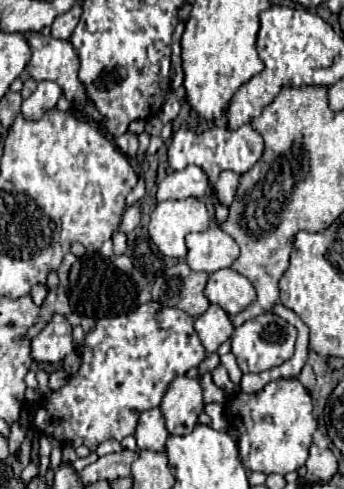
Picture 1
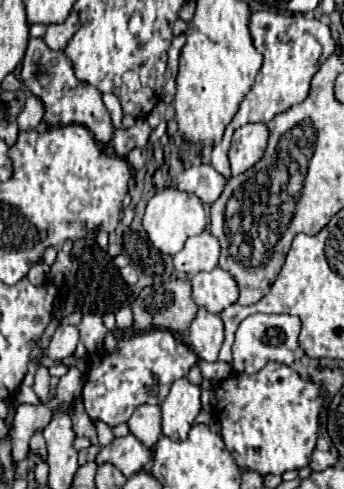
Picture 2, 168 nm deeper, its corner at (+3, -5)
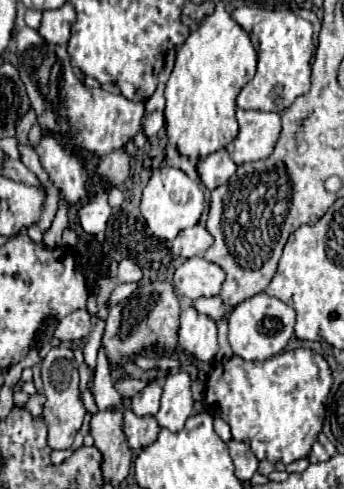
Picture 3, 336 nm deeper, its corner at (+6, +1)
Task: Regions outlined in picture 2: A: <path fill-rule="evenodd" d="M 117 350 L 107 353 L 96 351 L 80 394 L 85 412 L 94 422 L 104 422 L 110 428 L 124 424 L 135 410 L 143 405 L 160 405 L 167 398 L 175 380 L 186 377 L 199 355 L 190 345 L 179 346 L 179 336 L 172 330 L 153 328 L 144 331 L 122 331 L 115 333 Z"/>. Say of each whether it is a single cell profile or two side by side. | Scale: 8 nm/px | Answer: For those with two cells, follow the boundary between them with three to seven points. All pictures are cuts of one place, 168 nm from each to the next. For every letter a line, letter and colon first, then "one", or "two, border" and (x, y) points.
A: one

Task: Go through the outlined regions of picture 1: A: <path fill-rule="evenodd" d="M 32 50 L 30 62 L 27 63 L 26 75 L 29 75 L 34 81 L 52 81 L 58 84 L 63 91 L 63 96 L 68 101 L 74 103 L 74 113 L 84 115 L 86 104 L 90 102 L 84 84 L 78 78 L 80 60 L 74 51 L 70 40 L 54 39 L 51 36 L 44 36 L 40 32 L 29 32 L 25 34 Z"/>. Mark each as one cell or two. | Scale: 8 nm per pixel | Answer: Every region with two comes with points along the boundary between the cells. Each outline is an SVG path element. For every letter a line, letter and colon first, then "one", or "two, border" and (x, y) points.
A: one

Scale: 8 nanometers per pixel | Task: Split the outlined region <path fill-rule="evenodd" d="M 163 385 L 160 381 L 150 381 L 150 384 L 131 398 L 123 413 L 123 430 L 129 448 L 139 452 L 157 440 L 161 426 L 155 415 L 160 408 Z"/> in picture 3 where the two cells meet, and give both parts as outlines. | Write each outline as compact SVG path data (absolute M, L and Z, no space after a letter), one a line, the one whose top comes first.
M150 381L150 384L131 398L128 405L132 413L140 417L155 416L160 408L163 385L160 381Z
M126 407L123 413L123 430L129 448L136 453L157 440L161 426L155 416L140 417Z

